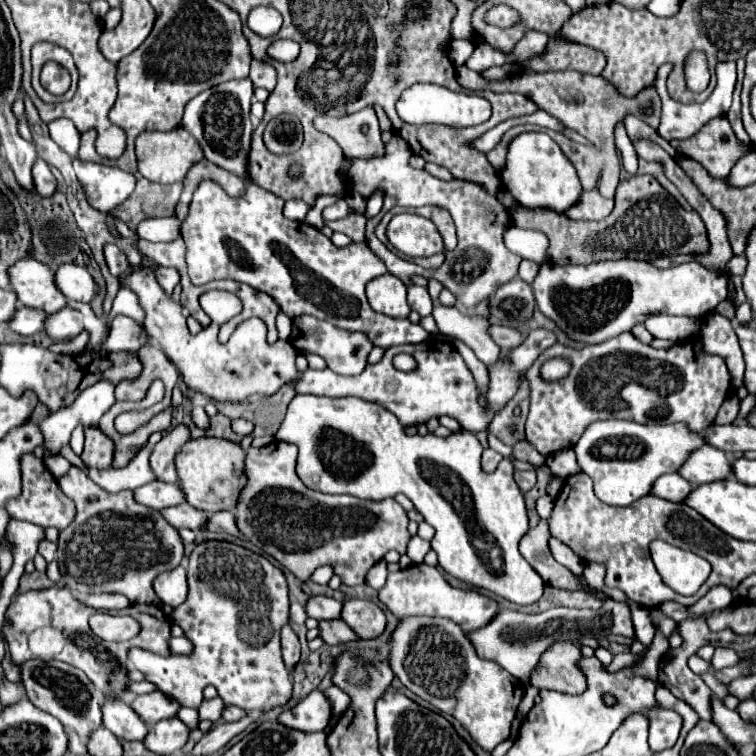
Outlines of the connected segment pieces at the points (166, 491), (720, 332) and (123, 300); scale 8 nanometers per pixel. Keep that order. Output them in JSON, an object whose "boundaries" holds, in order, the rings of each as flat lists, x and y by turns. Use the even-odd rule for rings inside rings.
{"boundaries":[[[151,482,151,484,139,486,137,490,133,490,133,496,135,496,135,502,155,510,185,502,183,492,177,484,163,484,163,482]],[[709,314,701,328,701,340,709,354,717,354,727,362,727,368,735,382,733,388,737,390,743,382,745,360,731,322,719,314]],[[123,286,123,288,117,292,117,298,115,298,115,302,113,302,113,308,110,314,105,316,106,326,109,329,116,314,125,314,125,316,133,318,133,320,139,322,139,324,141,324,143,318,145,318,145,312,143,312,143,308,141,308,141,304,139,304,139,298,137,298,135,292,131,292,131,288,127,288,127,286]]]}

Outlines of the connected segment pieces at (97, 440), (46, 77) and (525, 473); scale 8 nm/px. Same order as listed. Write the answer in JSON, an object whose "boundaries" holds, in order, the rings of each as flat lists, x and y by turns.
{"boundaries":[[[97,426,85,428,85,448,83,462,89,468,109,468,115,456,115,442,103,434]],[[47,62,41,70,41,86,51,94,65,94,71,86,69,72,57,62]],[[515,470,515,482,521,492,527,492,535,486,535,472,533,470]]]}

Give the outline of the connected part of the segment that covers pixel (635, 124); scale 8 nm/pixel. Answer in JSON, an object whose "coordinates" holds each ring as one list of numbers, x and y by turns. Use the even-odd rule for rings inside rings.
{"coordinates":[[629,114,624,119,624,124,632,142,642,138,650,139,660,145,672,157,678,156,677,151,669,144,669,142,662,138,656,130,641,119]]}

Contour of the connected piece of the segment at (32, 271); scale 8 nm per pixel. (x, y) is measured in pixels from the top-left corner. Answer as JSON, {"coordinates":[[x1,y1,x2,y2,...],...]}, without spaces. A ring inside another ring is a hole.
{"coordinates":[[25,258,9,268,9,282,17,294,19,304,53,314,61,310,67,298,53,284,53,270,45,264]]}

